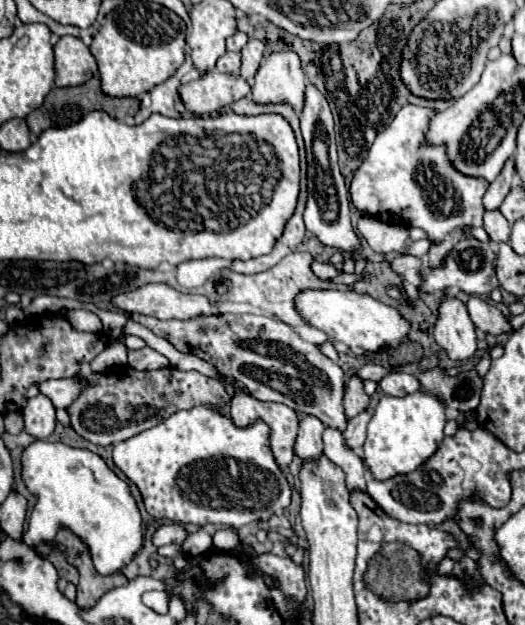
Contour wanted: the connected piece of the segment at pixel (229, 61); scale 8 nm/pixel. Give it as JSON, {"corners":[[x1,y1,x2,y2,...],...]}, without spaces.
{"corners":[[225,52,217,62,217,70,229,72,229,74,237,74,239,66,241,66,241,56,237,52]]}

